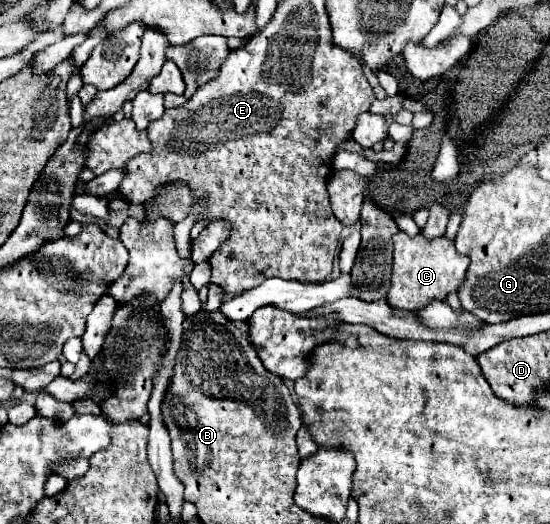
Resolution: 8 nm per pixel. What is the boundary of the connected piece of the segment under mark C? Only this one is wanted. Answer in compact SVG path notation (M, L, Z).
M399 230L393 236L393 272L391 272L391 288L387 292L387 302L393 308L415 310L429 304L433 298L445 300L449 292L455 292L461 286L467 266L469 258L455 250L451 238L439 236L427 240L421 232L411 238Z

